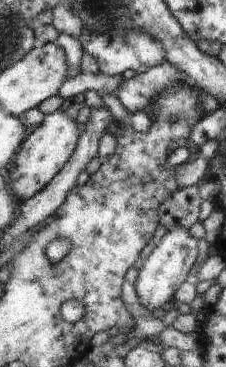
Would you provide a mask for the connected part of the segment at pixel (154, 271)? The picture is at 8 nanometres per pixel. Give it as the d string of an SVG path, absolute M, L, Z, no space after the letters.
M180 227L168 231L160 244L154 244L139 267L139 279L136 283L137 294L142 304L152 313L162 310L168 302L176 303L177 293L192 280L192 270L200 258L200 244L188 229Z

